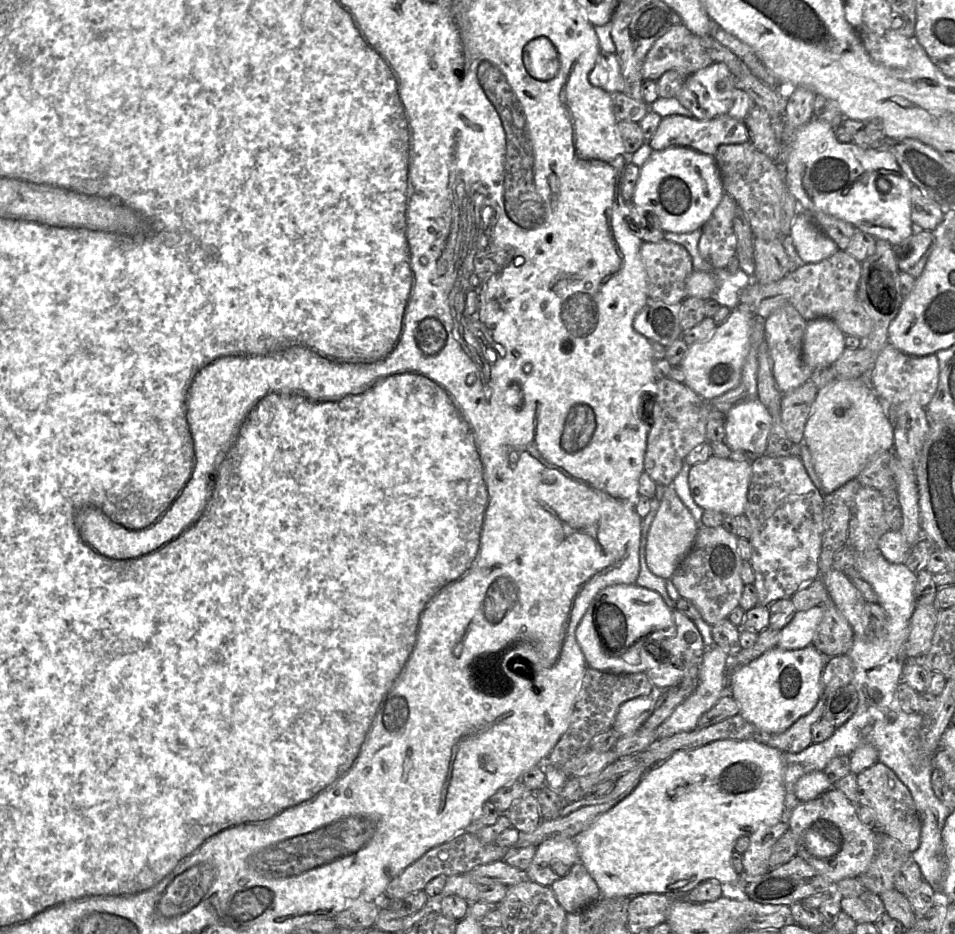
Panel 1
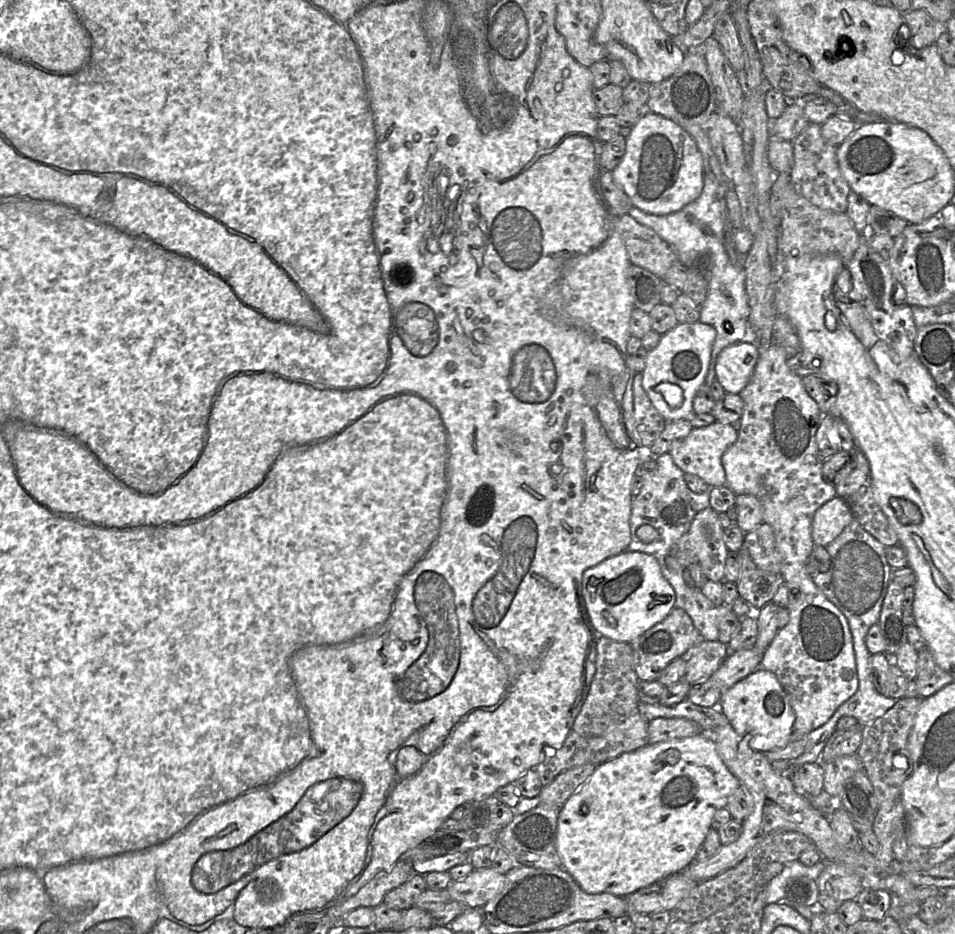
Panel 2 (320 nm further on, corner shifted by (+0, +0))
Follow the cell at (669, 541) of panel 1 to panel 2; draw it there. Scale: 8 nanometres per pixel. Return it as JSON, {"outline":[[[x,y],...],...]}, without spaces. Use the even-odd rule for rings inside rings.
{"outline":[[[678,323],[661,335],[657,346],[646,353],[642,386],[665,422],[687,419],[693,413],[693,398],[705,382],[716,330],[710,324]]]}

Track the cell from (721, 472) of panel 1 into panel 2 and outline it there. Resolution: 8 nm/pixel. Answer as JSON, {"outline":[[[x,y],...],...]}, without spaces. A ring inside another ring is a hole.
{"outline":[[[718,421],[700,428],[693,427],[685,438],[673,441],[669,454],[674,464],[684,473],[700,477],[710,487],[723,486],[726,476],[721,457],[725,450],[736,441],[737,435],[738,432],[731,424]]]}

